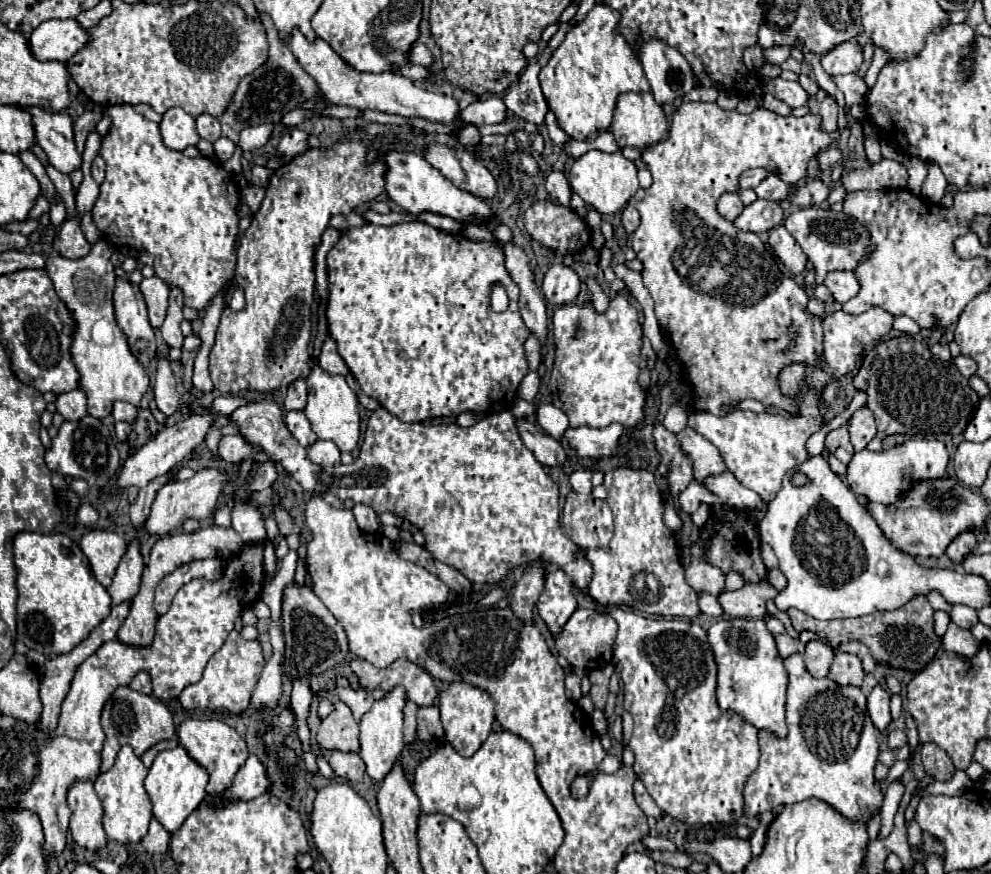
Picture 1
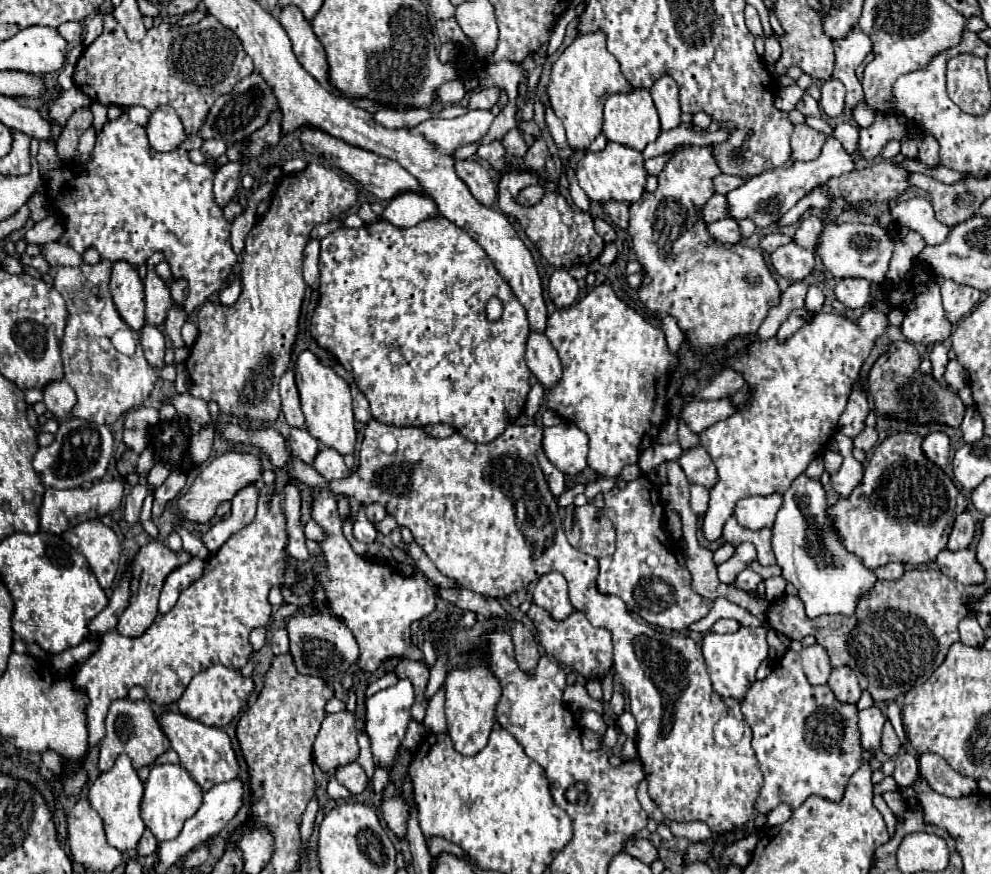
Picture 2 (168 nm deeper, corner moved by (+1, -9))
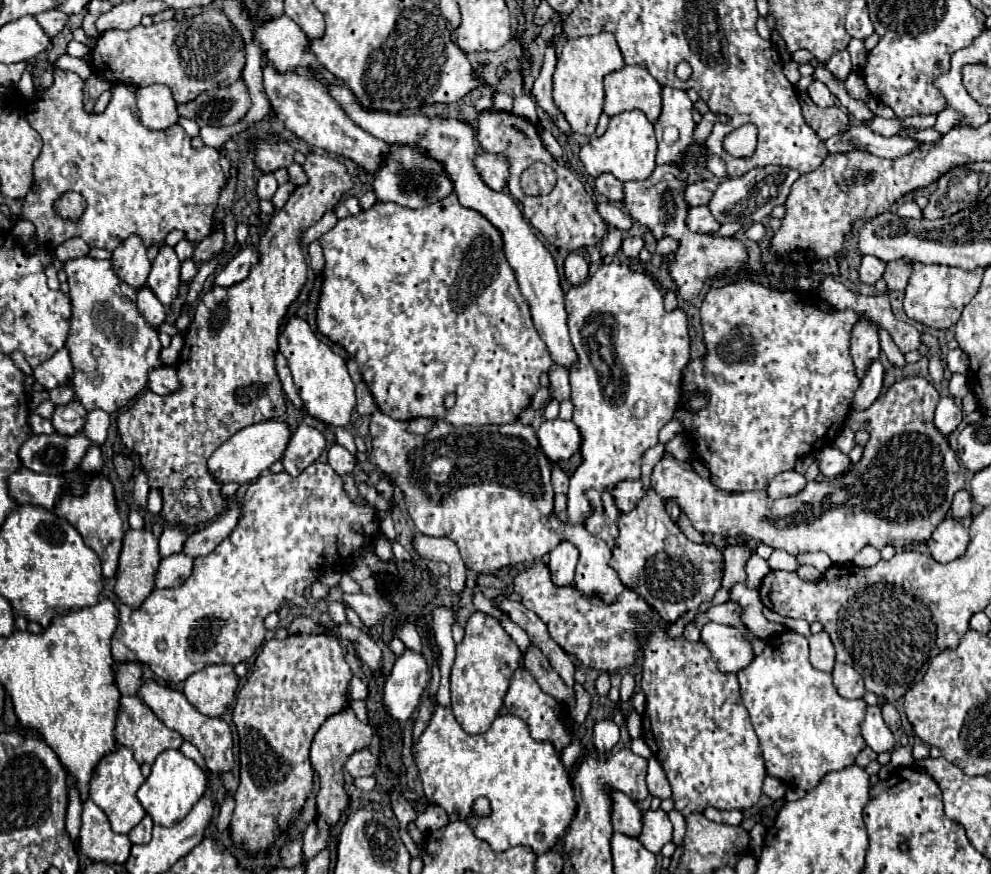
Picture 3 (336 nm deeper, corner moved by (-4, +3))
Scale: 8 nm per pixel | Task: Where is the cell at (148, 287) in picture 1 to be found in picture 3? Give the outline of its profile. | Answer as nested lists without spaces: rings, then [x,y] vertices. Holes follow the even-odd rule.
[[[162,245],[158,257],[152,263],[152,271],[148,275],[148,287],[160,299],[162,305],[170,305],[180,287],[180,261],[174,253],[174,247]]]

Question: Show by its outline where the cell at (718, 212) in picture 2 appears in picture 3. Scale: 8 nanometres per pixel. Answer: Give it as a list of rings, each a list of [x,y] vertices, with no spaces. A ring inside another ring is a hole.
[[[696,181],[696,183],[690,183],[686,185],[686,191],[684,191],[684,199],[688,205],[706,205],[710,201],[710,197],[714,195],[716,191],[716,183],[714,181]]]

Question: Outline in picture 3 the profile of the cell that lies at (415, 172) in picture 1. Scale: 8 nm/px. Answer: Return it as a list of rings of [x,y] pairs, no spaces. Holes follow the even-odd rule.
[[[266,63],[262,73],[264,93],[270,101],[272,111],[296,137],[304,139],[312,147],[326,149],[340,157],[352,159],[356,165],[362,165],[370,173],[382,167],[382,155],[384,151],[388,151],[388,145],[382,139],[376,139],[374,135],[358,127],[356,123],[352,123],[352,119],[348,119],[348,115],[340,111],[340,103],[336,103],[332,95],[328,95],[328,91],[324,91],[324,87],[320,87],[320,83],[312,79],[312,75],[304,75],[304,71],[278,73],[276,67],[272,67],[272,63]]]

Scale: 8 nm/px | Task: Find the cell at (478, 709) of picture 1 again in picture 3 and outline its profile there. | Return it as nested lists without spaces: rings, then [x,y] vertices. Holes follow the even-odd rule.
[[[476,611],[466,623],[464,641],[456,647],[456,661],[450,675],[452,711],[462,729],[470,735],[488,731],[492,721],[504,703],[504,695],[510,687],[514,671],[520,667],[524,653],[514,639],[504,631],[496,617]]]

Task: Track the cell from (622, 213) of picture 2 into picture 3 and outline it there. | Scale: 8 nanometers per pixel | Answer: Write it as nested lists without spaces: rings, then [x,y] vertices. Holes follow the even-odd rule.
[[[604,173],[604,175],[598,175],[596,177],[596,189],[604,195],[604,197],[608,197],[610,201],[616,201],[616,203],[622,203],[622,181],[618,181],[614,175],[608,175],[608,173]]]

